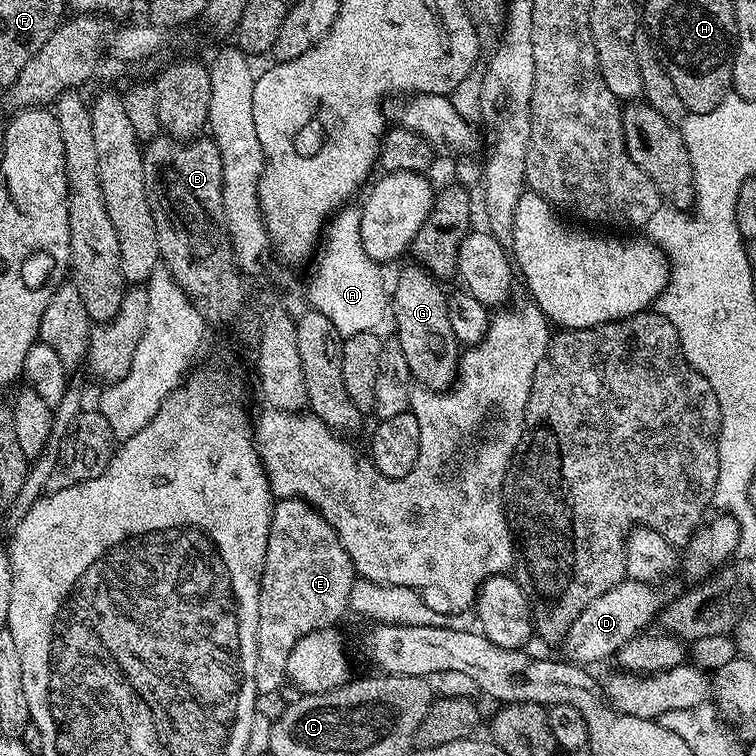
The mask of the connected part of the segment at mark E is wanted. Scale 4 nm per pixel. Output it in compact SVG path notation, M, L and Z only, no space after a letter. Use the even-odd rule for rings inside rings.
M282 498L275 503L270 530L266 533L264 572L260 575L258 598L258 662L254 666L254 682L261 697L286 684L290 652L302 638L306 638L306 634L333 627L337 623L335 620L342 619L344 612L349 611L350 590L357 580L350 554L346 554L338 534L328 525L326 518L322 518L320 511L299 498Z

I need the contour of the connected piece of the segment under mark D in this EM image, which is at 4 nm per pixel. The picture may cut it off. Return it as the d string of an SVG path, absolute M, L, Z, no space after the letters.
M625 578L618 586L606 590L602 598L594 598L586 610L574 620L574 626L566 634L562 642L563 655L569 661L581 666L593 666L607 656L615 657L621 646L633 636L639 636L651 620L657 619L662 608L662 600L656 597L651 583L643 580L630 580Z

